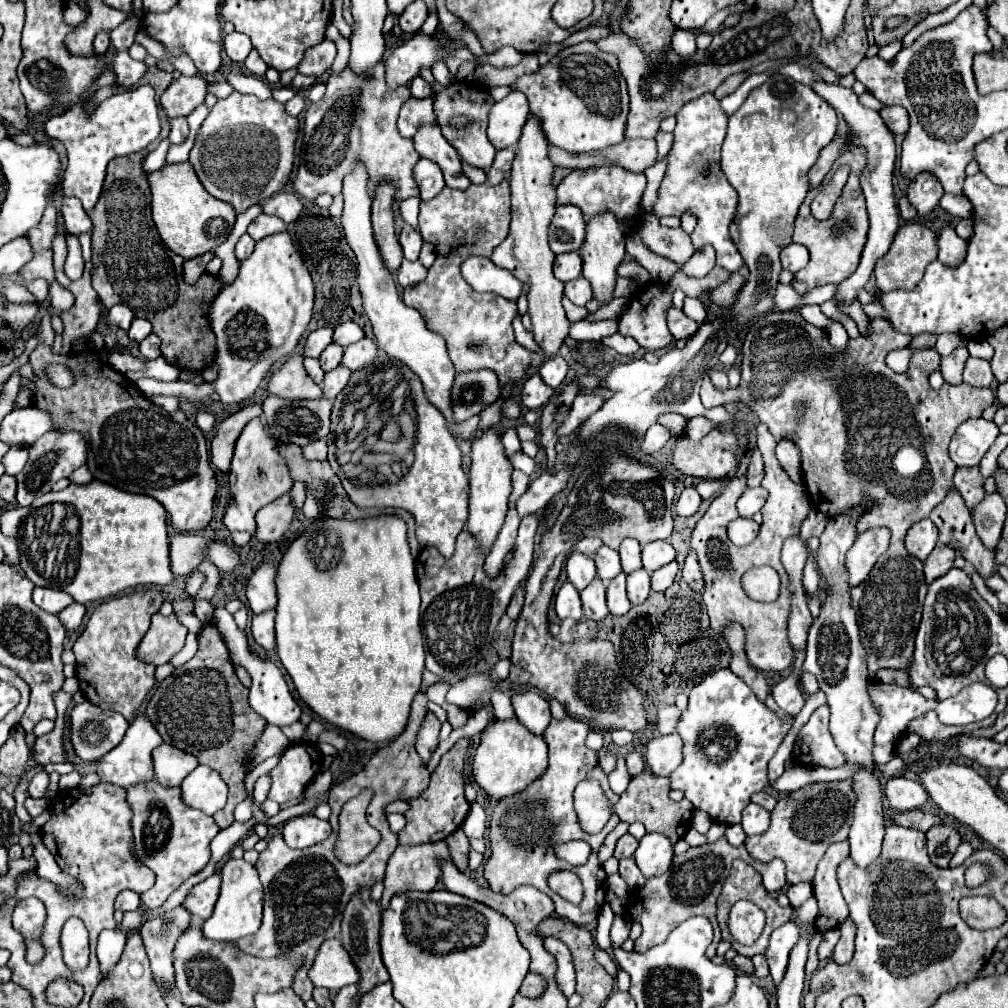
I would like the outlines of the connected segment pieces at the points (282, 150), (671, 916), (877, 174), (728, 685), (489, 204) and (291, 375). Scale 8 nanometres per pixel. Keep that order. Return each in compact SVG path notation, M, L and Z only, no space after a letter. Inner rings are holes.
M232 92L228 98L218 100L216 106L210 110L208 118L202 122L202 128L196 134L196 144L190 150L190 164L194 166L194 172L200 178L202 186L214 198L232 204L236 212L244 212L252 204L270 198L272 194L280 192L286 186L294 164L296 136L298 136L298 120L286 116L284 104L276 100L258 100L256 96Z
M720 838L714 844L704 844L704 846L690 848L686 854L674 856L672 866L670 866L670 870L666 874L650 878L644 888L630 894L630 898L638 898L638 900L632 902L628 912L630 912L630 916L634 920L638 920L642 924L642 934L640 934L640 938L636 942L645 942L645 947L636 947L634 950L638 953L644 953L648 951L649 946L652 948L656 944L662 944L668 938L668 934L680 922L684 922L684 920L688 920L692 916L706 916L712 922L714 934L716 934L716 946L718 946L718 942L722 938L720 938L720 928L718 928L718 922L716 922L716 900L718 900L720 890L724 886L724 878L728 878L730 866L732 866L732 862L736 858L756 866L756 870L764 878L764 888L768 892L778 892L786 884L786 866L784 866L782 860L776 858L776 860L772 860L768 864L762 864L762 862L754 860L748 854L744 844L742 846L732 846L726 838ZM674 892L678 892L678 898L676 898ZM684 900L692 900L692 902L684 902Z
M818 80L818 82L812 84L812 90L816 94L820 94L848 122L848 130L852 134L852 142L850 142L850 148L848 150L852 150L854 146L864 146L868 150L866 172L862 174L862 180L860 180L862 190L864 190L864 196L866 196L868 216L870 216L868 242L864 246L864 252L862 252L862 260L860 260L858 270L850 278L846 278L844 282L840 282L838 284L838 290L834 294L834 302L846 306L846 304L852 304L856 300L858 292L868 284L876 262L888 252L888 248L890 248L890 244L894 240L894 234L900 228L900 214L898 214L898 206L894 202L894 190L892 190L892 170L894 170L894 160L896 160L894 136L886 128L886 124L882 122L882 118L880 118L878 112L874 112L870 108L864 108L858 102L858 96L854 94L852 88L844 88L844 86L836 86L836 84L826 84L824 80Z
M728 668L710 674L698 686L692 688L688 710L682 714L682 720L678 722L676 728L676 732L684 740L684 762L670 774L672 788L682 790L686 798L694 804L694 808L708 812L714 822L740 824L740 812L750 802L750 796L754 792L764 790L764 786L768 784L766 776L768 760L778 750L790 726L792 720L780 722L780 718L754 696L754 692L746 686L746 682L740 680Z
M504 180L498 186L492 184L472 184L468 190L452 190L444 188L438 198L432 198L428 202L420 202L420 234L424 240L436 240L436 252L438 258L436 262L428 268L428 276L424 282L414 284L404 290L404 302L408 306L414 306L426 320L428 328L442 334L448 346L448 354L452 358L452 364L456 372L468 372L468 370L478 370L478 368L490 368L498 374L500 378L500 388L504 388L506 382L518 382L526 374L526 368L530 364L530 352L522 348L514 340L514 330L512 330L512 320L518 314L516 304L498 296L498 294L480 294L472 290L472 286L466 284L466 280L460 276L460 264L468 256L488 256L498 244L504 242L507 237L511 220L511 200L510 185L508 180Z
M292 356L272 378L268 384L268 392L288 398L288 400L302 400L302 398L320 398L322 388L314 384L314 380L306 374L302 366L302 356Z

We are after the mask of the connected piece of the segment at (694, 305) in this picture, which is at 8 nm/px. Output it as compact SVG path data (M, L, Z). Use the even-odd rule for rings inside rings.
M686 297L682 311L691 319L696 321L699 325L702 325L706 321L707 313L701 303L696 298Z

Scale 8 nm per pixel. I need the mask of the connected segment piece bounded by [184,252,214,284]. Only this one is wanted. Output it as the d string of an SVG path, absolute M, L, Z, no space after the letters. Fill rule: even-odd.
M210 252L210 254L202 254L198 258L192 258L192 260L184 260L184 280L188 284L194 284L202 276L202 272L206 270L206 264L210 262L212 256L214 254Z

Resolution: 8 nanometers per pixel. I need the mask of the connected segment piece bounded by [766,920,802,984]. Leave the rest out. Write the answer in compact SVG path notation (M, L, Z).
M790 920L784 926L776 928L772 932L772 936L770 936L770 946L766 950L766 958L768 958L770 974L772 974L776 984L778 984L778 980L782 980L782 976L786 972L790 948L794 948L794 944L798 942L800 934L802 934L800 926L796 926L796 922Z

